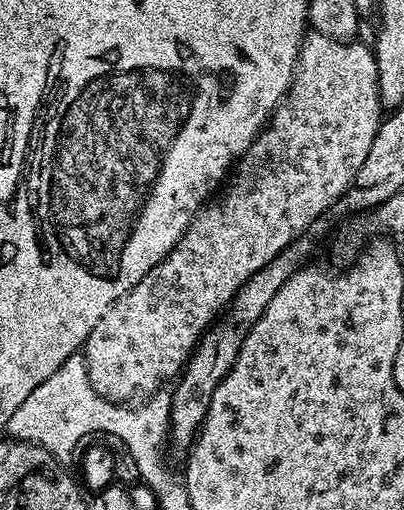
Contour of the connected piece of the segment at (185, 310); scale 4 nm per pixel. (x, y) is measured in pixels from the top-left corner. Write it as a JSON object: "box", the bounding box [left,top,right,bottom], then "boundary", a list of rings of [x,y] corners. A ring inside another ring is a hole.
{"box":[83,33,383,401],"boundary":[[[316,33],[310,34],[306,38],[301,45],[301,58],[289,94],[285,97],[281,106],[273,112],[265,130],[257,136],[255,142],[250,145],[247,154],[240,160],[239,168],[241,167],[241,172],[237,176],[235,176],[236,174],[232,176],[232,179],[234,178],[233,184],[231,184],[231,179],[228,184],[228,187],[230,186],[229,192],[225,196],[223,196],[224,194],[220,196],[220,199],[222,198],[221,203],[215,204],[216,202],[214,202],[212,205],[206,206],[189,224],[188,230],[185,231],[185,236],[177,243],[177,248],[169,254],[168,258],[164,259],[155,269],[151,269],[151,273],[147,273],[147,277],[143,277],[143,281],[139,281],[139,285],[135,285],[135,289],[131,289],[123,297],[119,297],[116,305],[111,309],[107,309],[107,313],[103,313],[99,325],[95,325],[95,329],[91,329],[91,333],[85,338],[83,354],[85,356],[85,364],[88,365],[89,380],[93,382],[93,387],[100,395],[114,401],[129,401],[132,400],[129,399],[132,395],[137,395],[140,391],[145,391],[144,393],[156,392],[160,388],[157,386],[164,379],[171,378],[170,380],[172,380],[186,366],[190,355],[198,346],[199,338],[197,339],[197,337],[200,334],[201,337],[206,332],[205,326],[209,322],[211,322],[210,324],[214,322],[213,317],[215,315],[218,314],[217,316],[220,316],[222,311],[230,306],[237,290],[257,270],[261,270],[268,265],[294,239],[298,236],[304,236],[314,226],[316,220],[326,214],[324,211],[329,211],[334,206],[334,203],[352,188],[353,179],[356,178],[363,163],[367,161],[367,153],[371,153],[371,145],[375,141],[377,131],[381,128],[383,122],[381,94],[377,88],[377,56],[370,48],[368,51],[359,42],[341,42]]]}

